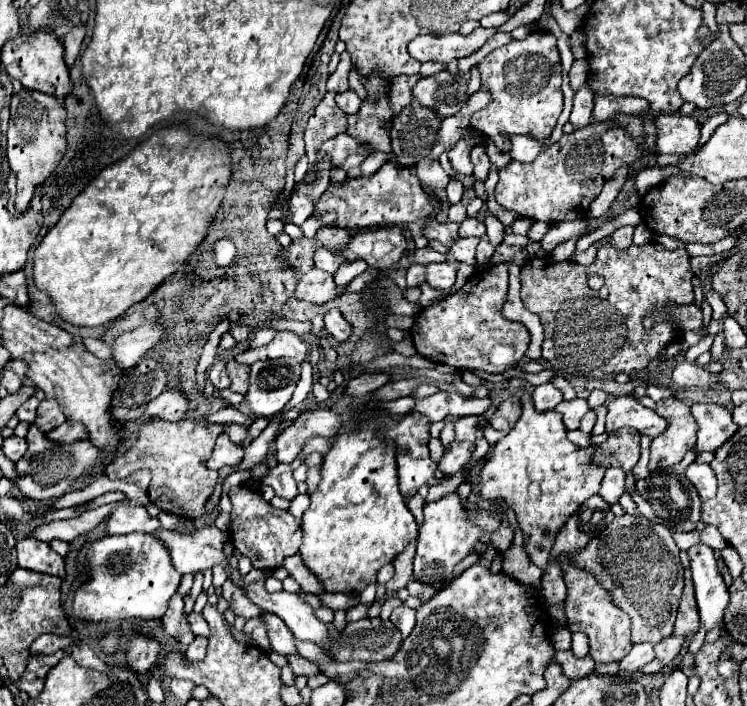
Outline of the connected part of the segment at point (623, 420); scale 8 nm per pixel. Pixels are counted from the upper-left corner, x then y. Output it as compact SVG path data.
M616 397L608 403L608 415L606 415L606 431L612 433L620 427L636 427L640 435L656 437L666 431L668 421L660 417L656 411L644 407L636 399L630 397Z

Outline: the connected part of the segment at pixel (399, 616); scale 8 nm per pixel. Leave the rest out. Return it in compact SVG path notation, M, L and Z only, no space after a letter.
M402 605L402 607L394 609L394 613L392 613L390 621L394 623L394 627L396 627L396 629L400 629L402 639L406 639L406 637L410 635L412 627L416 625L416 611L414 611L414 609L408 609L406 605Z

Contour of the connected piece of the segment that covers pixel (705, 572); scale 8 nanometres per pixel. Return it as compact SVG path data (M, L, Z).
M698 543L686 553L690 557L690 571L696 587L700 623L706 631L710 631L712 627L722 623L722 615L730 601L730 595L718 571L714 551L708 545Z

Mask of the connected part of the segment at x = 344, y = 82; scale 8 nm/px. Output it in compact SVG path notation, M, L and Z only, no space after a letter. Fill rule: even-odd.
M344 51L340 55L340 63L338 63L338 69L328 77L328 91L346 91L348 89L348 73L350 73L350 67L352 67L352 61L350 61L350 55Z

